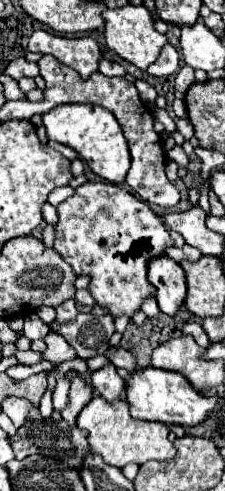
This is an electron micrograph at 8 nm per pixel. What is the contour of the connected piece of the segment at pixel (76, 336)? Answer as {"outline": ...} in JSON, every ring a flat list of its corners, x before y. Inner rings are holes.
{"outline":[[81,311,73,321,67,323,51,323,53,331,63,335,65,341,77,351,81,359,89,359,95,355,103,355,109,347,109,339,115,333,113,317,101,315,95,317,89,311]]}

